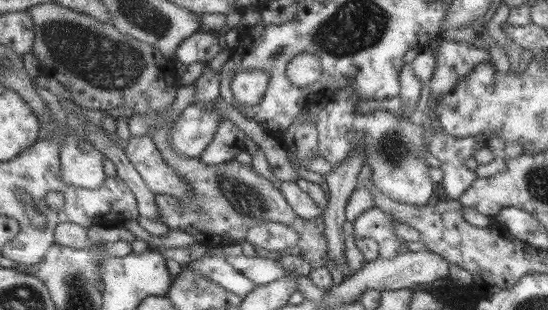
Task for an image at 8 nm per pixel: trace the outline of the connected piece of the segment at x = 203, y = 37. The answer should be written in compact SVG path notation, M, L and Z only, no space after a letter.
M199 30L181 41L174 58L186 65L193 62L208 64L221 51L219 37L215 38L212 32Z

